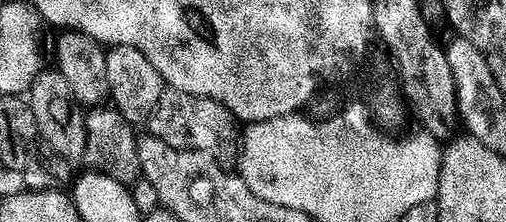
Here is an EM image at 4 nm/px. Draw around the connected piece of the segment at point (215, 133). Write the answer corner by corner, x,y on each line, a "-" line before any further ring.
163,88
160,95
160,103
156,103
156,111
146,120
145,128
149,136
160,139
177,149
195,149
210,153
217,161
230,163
237,158
240,148
240,125
235,117
231,115
220,103
216,103
207,97
200,95
188,95
188,91
179,89

